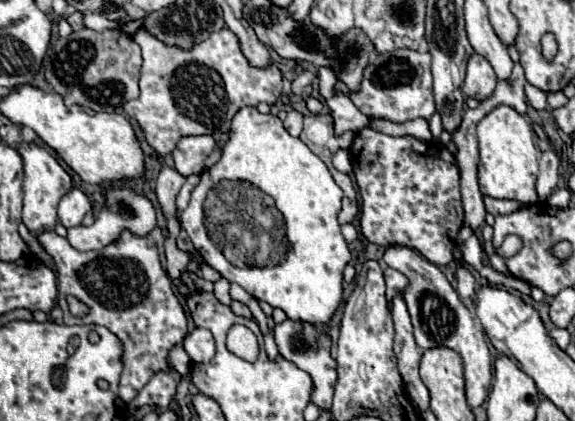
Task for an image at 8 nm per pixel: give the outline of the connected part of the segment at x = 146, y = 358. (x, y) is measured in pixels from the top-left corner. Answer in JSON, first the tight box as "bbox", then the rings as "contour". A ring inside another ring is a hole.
{"bbox":[38,233,188,403],"contour":[[[42,233],[38,237],[44,249],[54,257],[56,269],[58,269],[58,305],[64,311],[64,323],[66,325],[104,325],[108,327],[124,345],[124,371],[120,377],[120,399],[124,403],[130,403],[138,391],[150,381],[150,377],[156,371],[170,371],[172,367],[168,365],[168,353],[172,347],[176,347],[180,341],[184,341],[188,329],[186,329],[186,313],[178,299],[174,297],[174,289],[170,283],[168,273],[160,265],[158,249],[156,243],[150,237],[136,237],[130,233],[122,233],[120,241],[114,245],[108,245],[106,249],[100,251],[78,251],[74,249],[68,239],[58,237],[56,233]],[[74,295],[78,301],[88,305],[88,313],[84,317],[74,317],[68,309],[66,297]]]}

